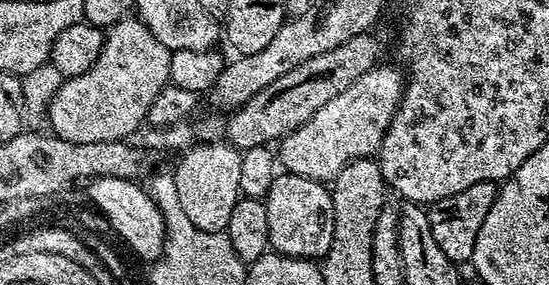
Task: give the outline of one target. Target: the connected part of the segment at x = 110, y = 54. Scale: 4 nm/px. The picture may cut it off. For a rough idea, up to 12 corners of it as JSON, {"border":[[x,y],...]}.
{"border":[[137,16],[49,99],[53,137],[124,142],[170,82]]}

